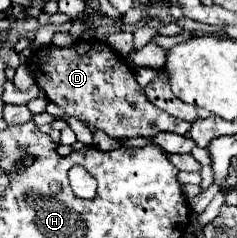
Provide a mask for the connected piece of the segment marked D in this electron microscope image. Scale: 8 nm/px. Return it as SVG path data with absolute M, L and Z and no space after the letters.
M96 39L78 41L76 45L64 49L54 45L42 47L30 57L28 67L32 67L36 83L46 97L56 103L66 117L76 117L94 129L106 131L118 141L130 137L154 137L160 131L186 135L192 127L188 121L174 119L154 107L146 99L144 89L136 83L134 71L130 71L124 57L110 45Z

